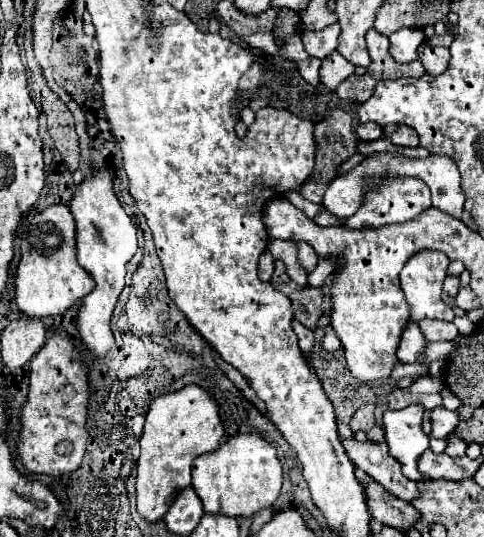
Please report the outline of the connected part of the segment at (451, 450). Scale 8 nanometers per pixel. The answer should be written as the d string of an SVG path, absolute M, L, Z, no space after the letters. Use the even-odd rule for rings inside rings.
M452 435L452 437L446 439L446 443L448 443L446 453L448 453L452 459L454 459L454 457L462 457L462 455L466 455L466 447L468 447L468 445L466 445L460 437L456 439L456 437Z

